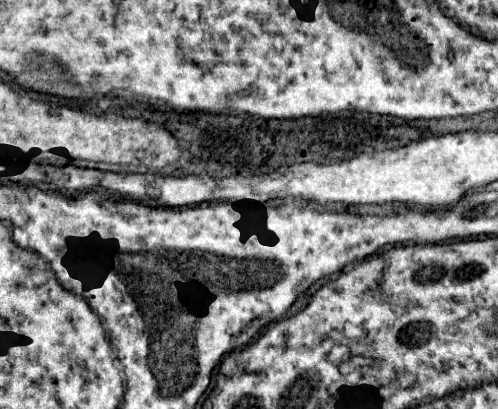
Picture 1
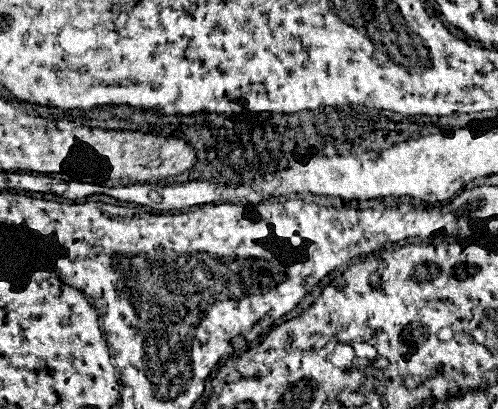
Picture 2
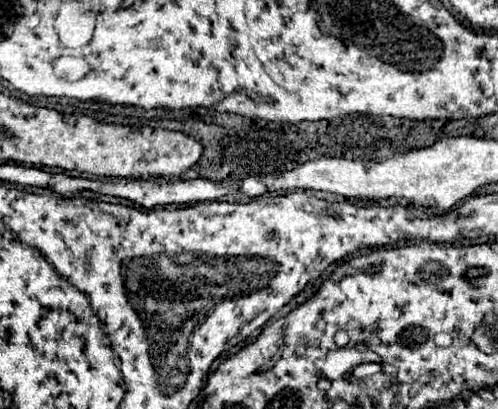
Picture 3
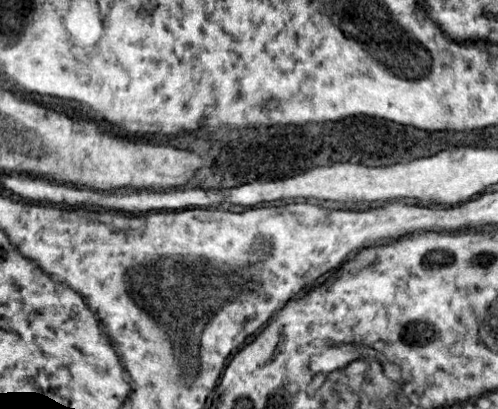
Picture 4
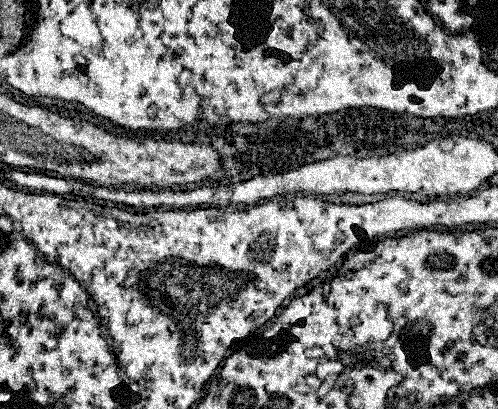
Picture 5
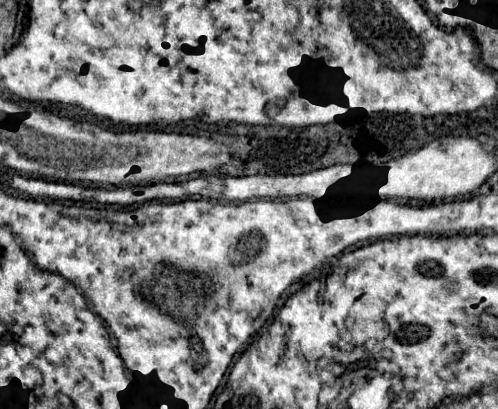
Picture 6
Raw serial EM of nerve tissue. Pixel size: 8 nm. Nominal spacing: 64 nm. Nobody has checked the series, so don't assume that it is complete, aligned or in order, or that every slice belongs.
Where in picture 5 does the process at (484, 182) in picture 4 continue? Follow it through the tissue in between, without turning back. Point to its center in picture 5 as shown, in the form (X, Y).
(431, 171)

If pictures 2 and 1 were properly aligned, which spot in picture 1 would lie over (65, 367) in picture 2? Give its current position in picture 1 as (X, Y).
(67, 374)

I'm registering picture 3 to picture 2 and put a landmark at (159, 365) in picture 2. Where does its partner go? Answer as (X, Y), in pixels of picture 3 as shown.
(160, 366)

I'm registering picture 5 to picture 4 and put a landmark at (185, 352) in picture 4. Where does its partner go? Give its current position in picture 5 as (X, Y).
(183, 341)

